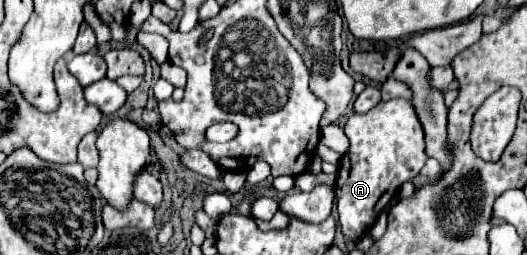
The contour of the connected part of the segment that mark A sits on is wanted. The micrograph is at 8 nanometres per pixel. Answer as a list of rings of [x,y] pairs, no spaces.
[[[407,99],[381,101],[365,115],[353,113],[345,123],[345,135],[351,147],[339,161],[335,181],[339,225],[345,237],[361,237],[371,229],[377,215],[389,205],[399,187],[413,181],[423,169],[427,161],[425,139],[415,109]]]

